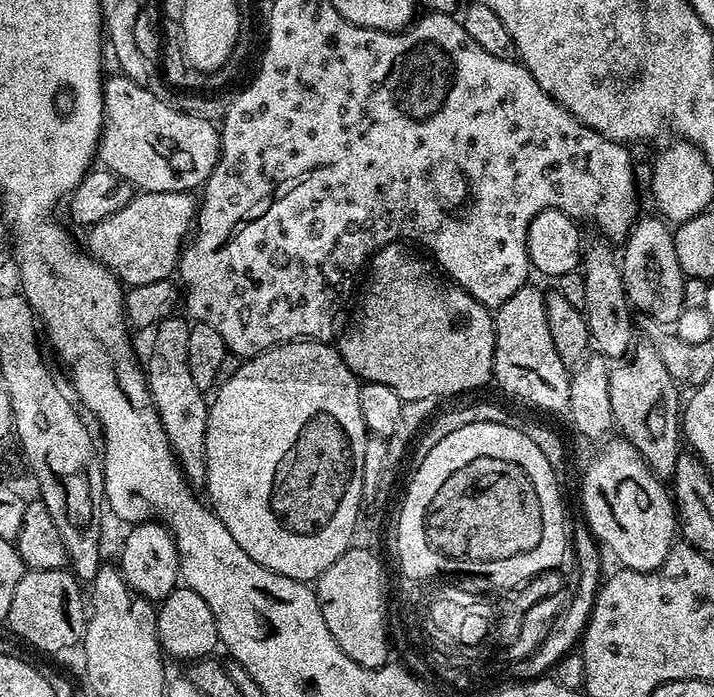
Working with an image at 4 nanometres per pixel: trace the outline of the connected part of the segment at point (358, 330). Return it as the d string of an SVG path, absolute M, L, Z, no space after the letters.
M400 242L395 244L385 244L384 247L380 248L372 256L371 261L366 268L366 275L362 280L362 287L358 292L358 299L354 304L354 311L351 313L351 316L353 315L352 325L349 326L348 333L346 333L345 336L343 333L338 340L340 357L344 359L349 370L361 381L382 383L383 386L388 386L391 390L396 391L400 396L400 399L404 402L417 400L418 398L443 398L443 396L452 396L455 392L468 392L471 388L482 387L487 380L491 381L494 376L496 326L493 313L485 308L483 304L478 303L478 301L476 301L466 289L460 287L459 284L453 284L445 279L445 277L441 275L441 273L437 271L427 259L425 259L426 261L419 260L419 258L408 248L411 247L405 246Z

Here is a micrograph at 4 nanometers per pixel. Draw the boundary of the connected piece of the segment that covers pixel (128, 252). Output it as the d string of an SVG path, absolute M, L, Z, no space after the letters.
M140 192L122 210L87 229L87 255L96 257L128 288L167 280L177 271L197 211L198 200L192 192Z

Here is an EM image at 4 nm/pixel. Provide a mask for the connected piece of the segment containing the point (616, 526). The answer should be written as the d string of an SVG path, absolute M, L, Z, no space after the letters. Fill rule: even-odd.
M623 438L615 439L603 445L605 448L584 472L584 481L580 484L582 516L597 541L607 551L609 548L623 567L653 572L662 566L677 539L677 507L669 489L652 473L632 443Z

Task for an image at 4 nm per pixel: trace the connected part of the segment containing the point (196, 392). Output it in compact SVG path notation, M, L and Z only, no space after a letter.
M176 314L169 316L156 325L151 333L152 353L148 356L148 364L146 360L146 379L152 404L156 407L162 430L176 455L176 463L179 464L184 479L193 486L200 486L206 478L206 422L209 401L202 389L194 386L194 378L190 378L190 324L187 319L179 320L178 317Z

